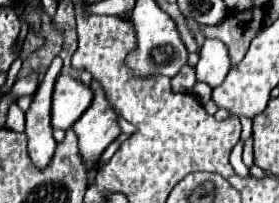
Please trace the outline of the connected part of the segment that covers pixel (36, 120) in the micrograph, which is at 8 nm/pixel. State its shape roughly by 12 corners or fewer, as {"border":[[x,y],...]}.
{"border":[[55,57],[27,117],[31,161],[45,169],[55,153],[51,93],[61,71]]}

